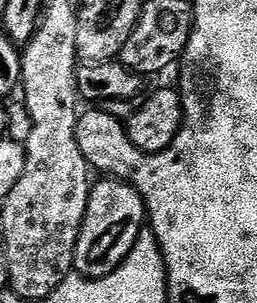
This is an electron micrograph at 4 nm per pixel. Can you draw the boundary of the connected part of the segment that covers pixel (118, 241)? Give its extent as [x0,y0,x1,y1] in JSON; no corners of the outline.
[73,179,147,277]

